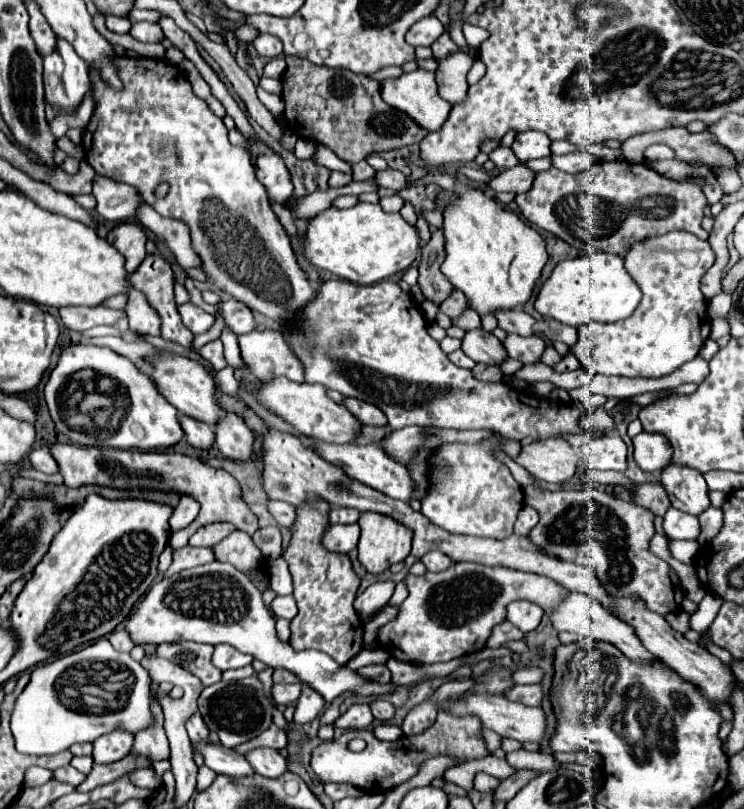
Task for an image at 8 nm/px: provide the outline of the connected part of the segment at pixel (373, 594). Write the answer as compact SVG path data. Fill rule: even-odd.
M376 582L356 596L354 608L364 622L368 622L374 614L378 614L388 604L388 600L392 598L394 586L396 586L394 582Z

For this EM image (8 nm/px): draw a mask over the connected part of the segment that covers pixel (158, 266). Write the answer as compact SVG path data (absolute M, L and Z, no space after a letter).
M148 254L138 270L130 276L132 288L146 294L152 308L162 318L162 338L192 348L192 334L182 324L178 306L174 302L174 274L170 264L160 254Z

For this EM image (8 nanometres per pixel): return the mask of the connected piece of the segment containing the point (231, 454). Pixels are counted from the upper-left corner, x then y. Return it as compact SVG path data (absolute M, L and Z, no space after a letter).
M228 414L216 426L216 444L226 458L230 460L252 460L254 456L254 436L246 426L244 418L238 414Z

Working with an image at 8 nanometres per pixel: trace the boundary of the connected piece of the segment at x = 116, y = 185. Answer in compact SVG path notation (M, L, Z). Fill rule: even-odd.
M96 174L92 194L98 200L96 212L102 218L112 222L124 222L132 218L136 220L136 206L142 198L136 190L132 190L132 186L124 186L122 182Z

